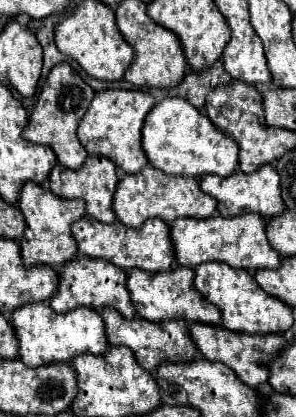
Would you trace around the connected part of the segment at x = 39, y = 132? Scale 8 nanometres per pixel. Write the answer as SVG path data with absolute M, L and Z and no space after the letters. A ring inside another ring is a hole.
M69 63L55 65L41 87L41 93L37 97L33 111L29 113L29 123L27 123L27 129L23 131L23 137L31 143L51 147L59 165L67 169L79 169L87 159L87 151L81 147L75 131L87 107L91 105L93 97L95 97L95 91L81 79L77 71L71 69Z

